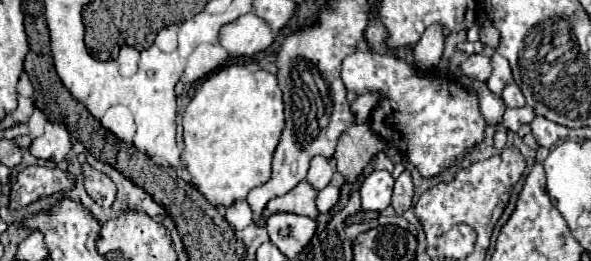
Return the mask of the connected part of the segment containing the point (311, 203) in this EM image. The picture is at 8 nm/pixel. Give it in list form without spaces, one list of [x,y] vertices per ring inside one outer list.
[[[303,180],[303,182],[299,182],[291,192],[269,200],[269,204],[265,206],[263,218],[267,220],[273,212],[293,212],[293,214],[317,218],[315,196],[317,196],[317,190],[313,190],[313,188]]]

